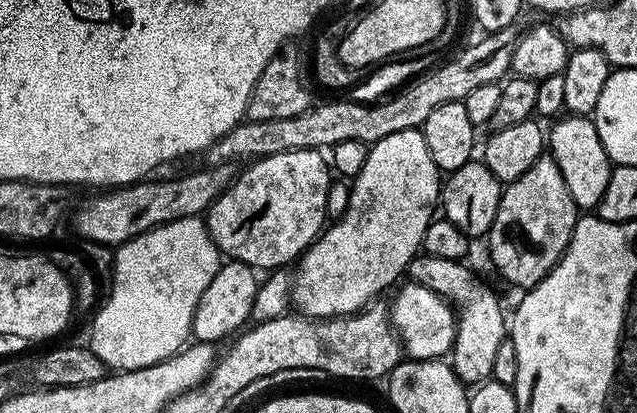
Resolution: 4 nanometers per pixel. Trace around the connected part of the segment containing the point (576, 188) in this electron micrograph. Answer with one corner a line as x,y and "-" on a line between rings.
564,116
553,121
551,126
546,134
546,146
562,172
562,180
566,180
566,188
574,204
581,211
595,211
602,200
602,192
606,192
606,184
610,184
614,169
606,148
602,148
595,121
588,116

